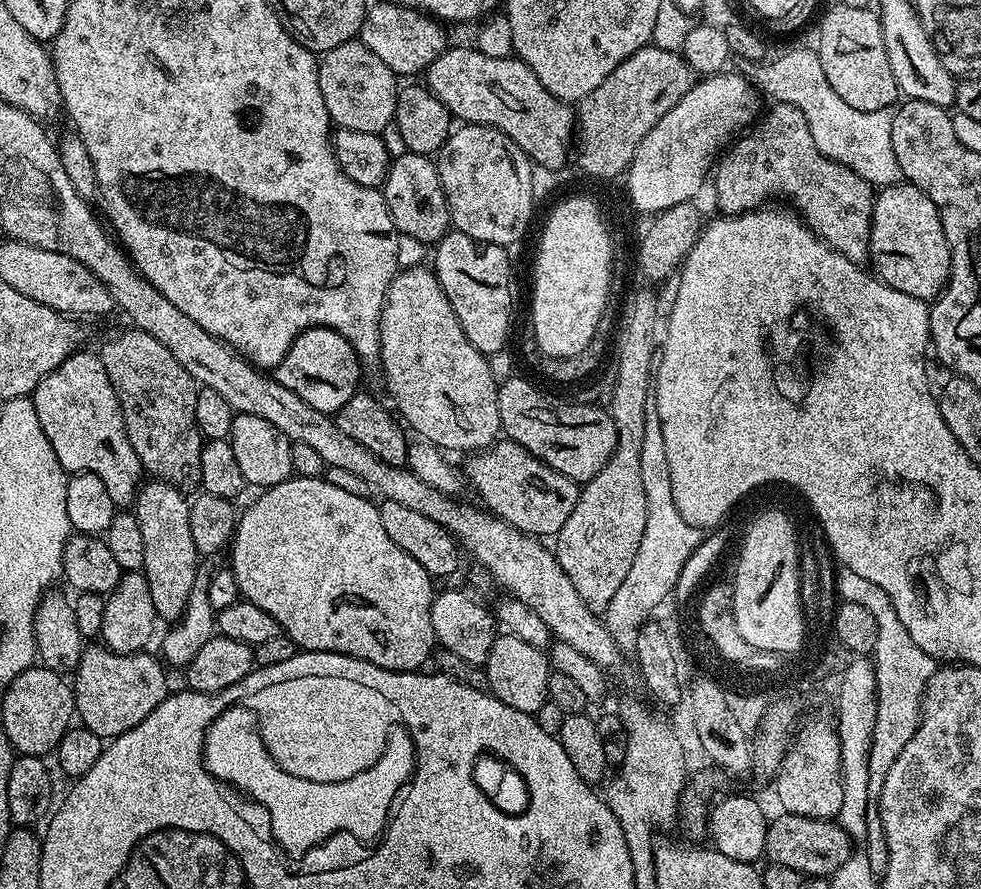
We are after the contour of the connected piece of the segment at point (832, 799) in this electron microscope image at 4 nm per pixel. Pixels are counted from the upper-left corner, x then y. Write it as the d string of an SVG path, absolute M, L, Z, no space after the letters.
M812 723L804 728L795 751L788 756L784 771L774 780L776 796L785 813L806 818L830 820L842 810L842 766L840 765L840 735L828 724Z

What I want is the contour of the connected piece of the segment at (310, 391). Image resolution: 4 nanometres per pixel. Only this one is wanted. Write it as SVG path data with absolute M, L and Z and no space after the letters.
M307 328L294 338L274 375L286 390L294 390L294 394L298 394L302 402L314 406L314 410L335 414L361 387L360 371L360 359L342 334L329 328Z

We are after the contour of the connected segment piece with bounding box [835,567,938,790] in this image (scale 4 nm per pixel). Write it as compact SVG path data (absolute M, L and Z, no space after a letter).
M841 567L835 573L835 590L844 593L853 602L858 602L858 606L866 606L866 610L874 614L874 622L878 622L878 642L874 653L878 714L870 746L870 786L873 790L879 790L882 782L886 782L886 774L890 774L894 760L898 754L902 754L902 748L906 742L910 742L910 738L914 738L918 730L920 704L924 701L924 691L938 664L930 654L926 654L926 650L914 646L914 638L910 638L906 626L902 626L882 586L874 586L870 578L862 578L854 574L854 570Z

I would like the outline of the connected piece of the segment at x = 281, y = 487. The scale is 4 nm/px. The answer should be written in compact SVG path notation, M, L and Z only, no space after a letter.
M293 475L273 488L263 489L257 496L260 497L245 512L243 509L239 513L236 535L232 537L230 545L230 553L232 552L230 567L240 587L241 597L249 600L254 606L262 606L262 610L266 610L266 614L270 614L270 618L274 618L280 624L281 633L295 642L297 649L306 652L337 652L395 672L414 672L423 669L427 665L424 663L427 662L432 648L437 647L434 626L430 622L434 580L426 570L422 570L422 566L418 566L418 562L414 562L414 558L410 558L410 554L406 554L406 550L402 550L402 546L394 546L390 534L386 534L386 529L382 527L379 507L375 503L372 505L366 497L359 496L358 493L351 492L340 484L331 484L328 478L318 476L306 478Z

